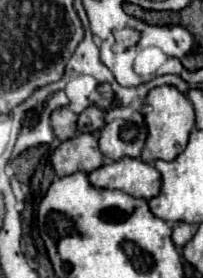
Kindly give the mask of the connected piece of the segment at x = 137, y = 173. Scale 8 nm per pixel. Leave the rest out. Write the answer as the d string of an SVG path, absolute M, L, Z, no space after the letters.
M124 157L116 163L106 163L88 175L92 185L104 189L120 189L132 197L152 199L160 193L160 173L154 165L144 165L140 159Z

